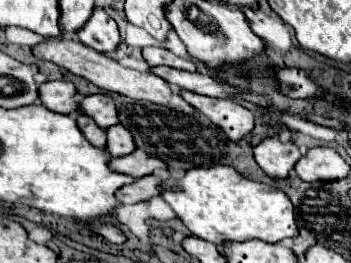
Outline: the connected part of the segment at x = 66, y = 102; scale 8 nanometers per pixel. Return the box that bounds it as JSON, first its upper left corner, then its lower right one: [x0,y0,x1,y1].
[38,80,78,114]

